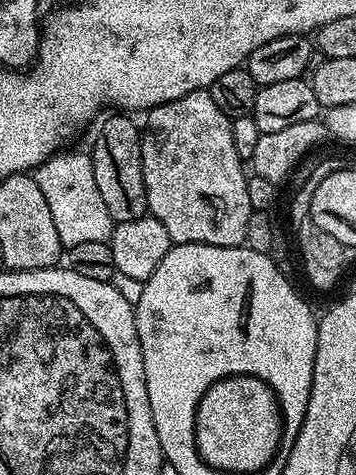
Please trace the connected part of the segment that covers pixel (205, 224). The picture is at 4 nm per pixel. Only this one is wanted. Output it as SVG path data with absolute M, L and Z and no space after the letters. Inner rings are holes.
M206 89L194 90L177 100L155 106L146 111L145 118L147 127L142 127L139 147L147 214L165 224L165 232L169 232L175 244L244 245L246 225L252 214L247 191L249 174L234 148L232 119L213 104L213 96Z

